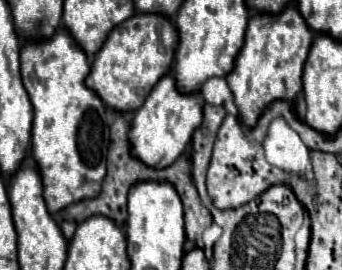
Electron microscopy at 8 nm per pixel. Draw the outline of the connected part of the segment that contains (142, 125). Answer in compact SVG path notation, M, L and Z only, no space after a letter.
M168 74L164 76L150 92L146 102L140 110L134 112L132 120L132 156L140 156L144 164L150 168L166 168L176 160L176 156L182 156L184 150L190 144L192 132L202 122L202 94L180 94L176 90L174 78Z

